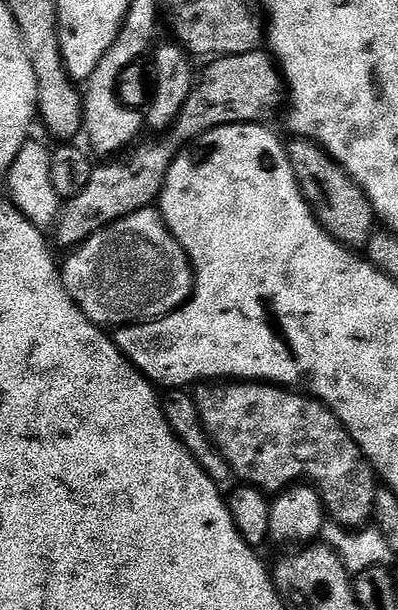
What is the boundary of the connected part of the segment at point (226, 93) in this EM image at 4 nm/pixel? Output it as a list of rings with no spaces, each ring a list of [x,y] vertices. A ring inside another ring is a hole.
[[[260,49],[257,51],[250,51],[249,53],[241,53],[240,55],[220,55],[218,57],[212,58],[210,60],[211,63],[207,68],[204,69],[203,72],[198,72],[197,78],[194,80],[191,95],[188,96],[185,101],[183,108],[179,110],[179,114],[175,116],[173,122],[166,128],[165,134],[167,136],[164,137],[160,143],[147,143],[144,147],[136,146],[134,149],[128,150],[126,152],[125,158],[127,158],[127,163],[115,163],[119,161],[103,161],[100,165],[92,166],[91,176],[89,177],[89,181],[85,185],[85,189],[81,189],[81,193],[77,193],[77,197],[73,197],[72,199],[66,200],[62,204],[59,218],[57,222],[54,224],[53,232],[55,231],[55,235],[59,238],[59,243],[63,247],[67,247],[66,249],[78,249],[82,243],[86,241],[89,237],[93,237],[97,232],[102,229],[102,227],[108,227],[109,225],[113,225],[117,221],[121,221],[125,217],[129,217],[133,213],[137,213],[141,209],[145,209],[146,207],[152,206],[158,200],[159,194],[163,191],[163,182],[167,180],[167,170],[171,167],[171,162],[179,155],[180,151],[191,146],[192,143],[195,142],[196,139],[201,138],[202,135],[207,135],[213,129],[217,129],[218,127],[224,127],[225,125],[233,125],[234,123],[262,123],[266,124],[267,119],[271,119],[275,114],[278,113],[279,110],[282,112],[285,107],[285,84],[283,82],[283,76],[272,56],[268,54],[266,50]]]

